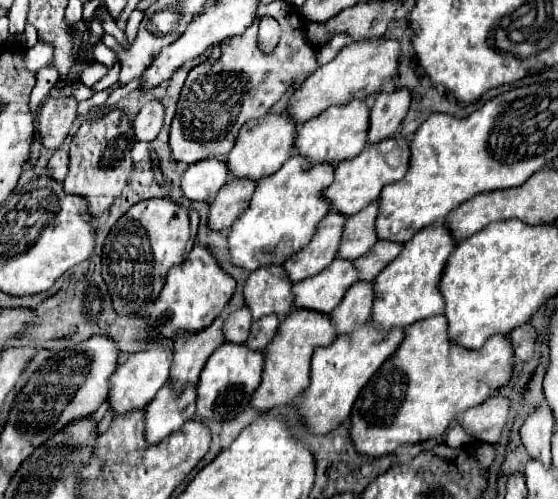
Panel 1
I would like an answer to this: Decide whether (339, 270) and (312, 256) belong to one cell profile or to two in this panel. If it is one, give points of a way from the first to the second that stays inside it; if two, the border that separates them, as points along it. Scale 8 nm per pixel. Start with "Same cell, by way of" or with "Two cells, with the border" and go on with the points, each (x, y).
Two cells, with the border (293, 284), (318, 275), (326, 267), (329, 267), (330, 263), (335, 261), (335, 258)

